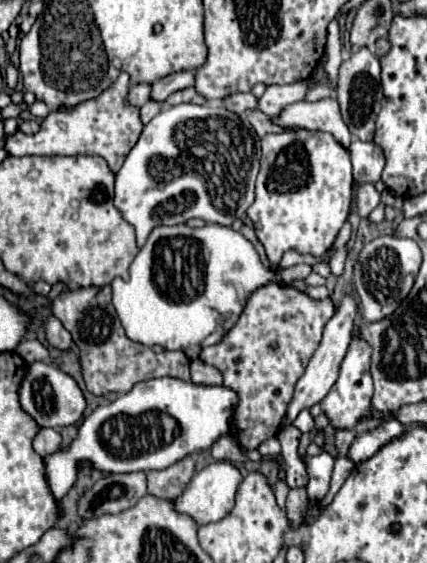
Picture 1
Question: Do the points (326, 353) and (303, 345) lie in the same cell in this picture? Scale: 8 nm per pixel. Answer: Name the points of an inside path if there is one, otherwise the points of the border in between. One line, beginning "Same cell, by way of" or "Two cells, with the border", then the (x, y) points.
Two cells, with the border (283, 423), (288, 405), (295, 391), (296, 383), (304, 374), (314, 351), (319, 347), (324, 327), (332, 318), (332, 315), (334, 315), (335, 306)

